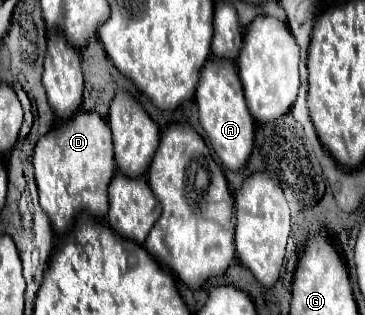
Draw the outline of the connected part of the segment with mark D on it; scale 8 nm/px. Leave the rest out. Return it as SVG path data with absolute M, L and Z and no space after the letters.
M80 110L72 120L56 124L34 152L34 176L40 194L40 206L50 216L54 232L62 234L70 228L74 216L80 212L90 212L102 218L108 212L108 184L114 176L114 152L112 152L112 132L108 132L108 122L98 116L98 112Z

